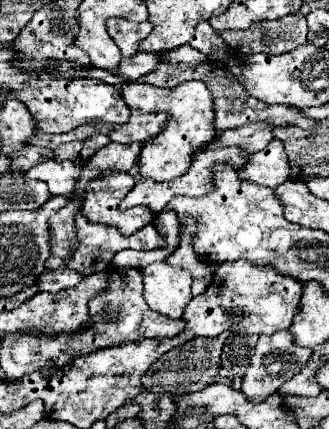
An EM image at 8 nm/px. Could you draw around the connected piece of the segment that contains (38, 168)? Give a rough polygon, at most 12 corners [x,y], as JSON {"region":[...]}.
{"region":[[46,160],[26,172],[44,180],[50,194],[70,194],[76,182],[74,162]]}

